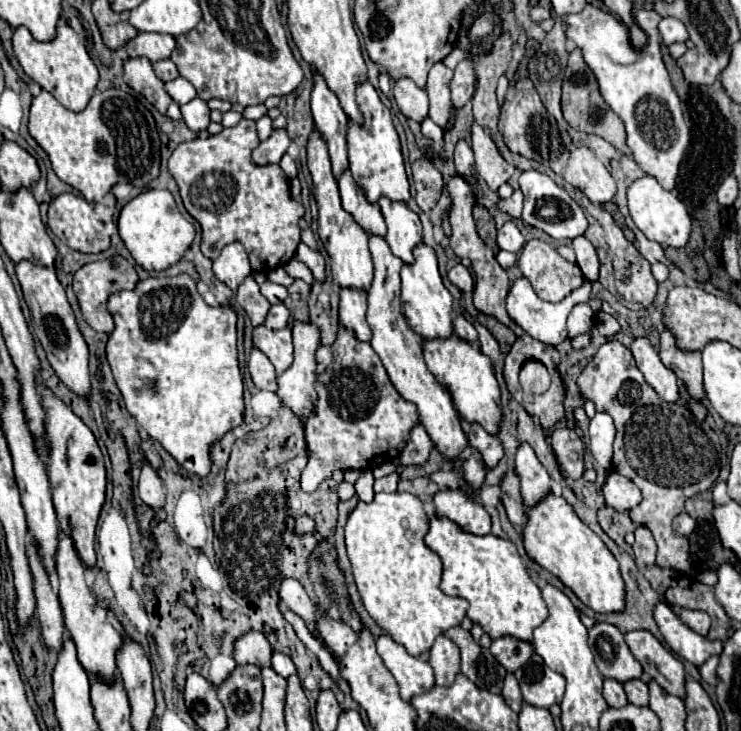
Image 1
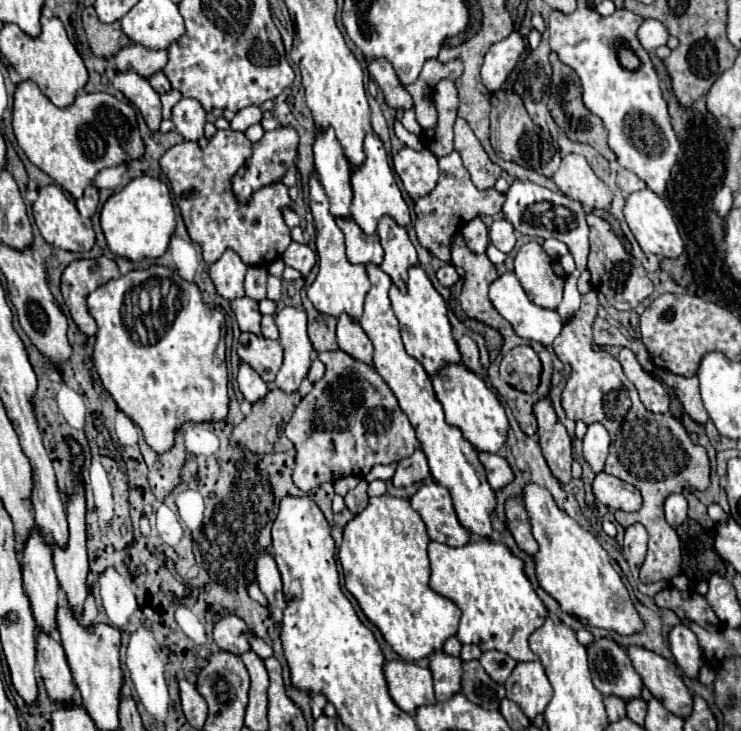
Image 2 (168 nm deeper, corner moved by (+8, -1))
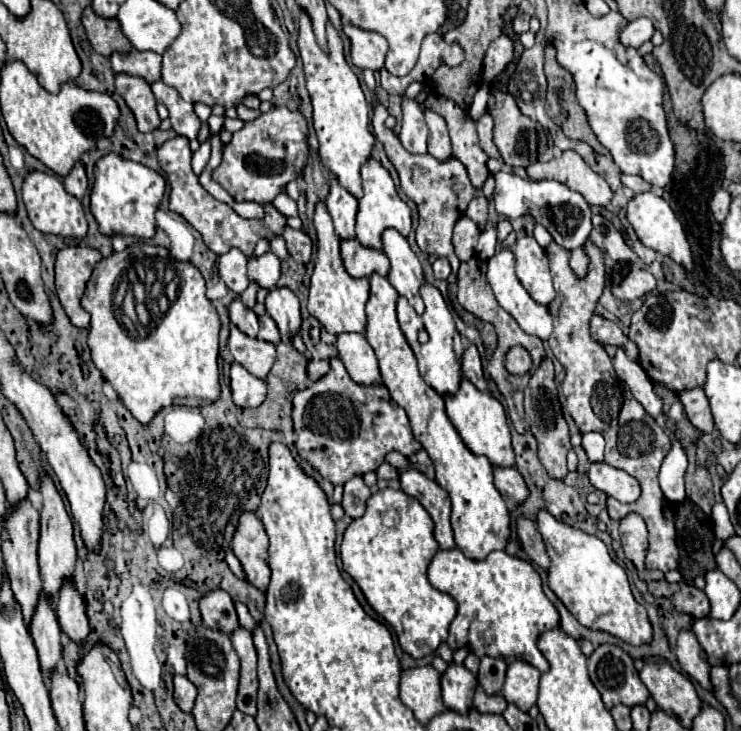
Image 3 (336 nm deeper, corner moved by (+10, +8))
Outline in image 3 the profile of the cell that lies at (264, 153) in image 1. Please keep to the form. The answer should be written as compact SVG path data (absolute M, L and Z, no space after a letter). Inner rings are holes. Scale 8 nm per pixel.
M274 106L266 114L260 114L256 120L244 122L244 128L232 134L230 144L224 146L224 156L218 168L212 170L212 180L218 182L236 202L258 202L270 204L288 182L296 180L308 162L308 124L304 114L292 112L286 106Z

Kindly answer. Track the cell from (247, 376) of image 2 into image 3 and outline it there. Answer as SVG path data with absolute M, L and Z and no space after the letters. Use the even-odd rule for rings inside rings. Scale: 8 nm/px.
M236 362L232 364L230 370L230 388L232 388L232 400L238 408L256 408L266 398L266 382L252 376Z

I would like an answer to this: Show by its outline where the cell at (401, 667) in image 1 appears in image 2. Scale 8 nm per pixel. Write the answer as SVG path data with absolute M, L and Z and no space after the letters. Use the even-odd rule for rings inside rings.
M392 659L384 663L384 677L392 701L410 715L414 715L416 707L436 701L428 667L420 667L414 661Z

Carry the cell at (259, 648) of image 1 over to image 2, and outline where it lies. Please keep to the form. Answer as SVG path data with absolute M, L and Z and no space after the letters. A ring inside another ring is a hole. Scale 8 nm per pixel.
M226 615L214 625L214 643L218 645L218 649L226 653L232 653L238 657L248 653L250 639L252 639L252 631L236 615Z

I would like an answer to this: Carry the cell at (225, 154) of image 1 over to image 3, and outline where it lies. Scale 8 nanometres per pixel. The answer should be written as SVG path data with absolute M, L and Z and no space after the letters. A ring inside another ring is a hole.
M172 138L168 142L164 142L158 150L158 164L162 168L162 172L168 178L170 184L170 210L180 214L192 228L196 228L202 234L202 240L206 242L206 246L214 252L214 254L226 254L230 248L238 248L242 250L242 254L252 256L252 250L256 246L256 242L260 238L270 238L274 234L282 234L282 228L286 224L286 218L272 206L264 206L266 216L264 220L246 220L242 216L238 216L230 206L214 200L198 182L198 176L192 172L190 166L190 158L192 152L188 148L188 138Z

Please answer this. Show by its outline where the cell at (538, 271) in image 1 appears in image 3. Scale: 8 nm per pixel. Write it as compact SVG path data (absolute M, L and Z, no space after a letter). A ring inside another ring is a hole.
M524 236L518 238L510 250L516 256L516 276L520 284L538 304L548 306L556 298L556 292L544 248L532 236Z

